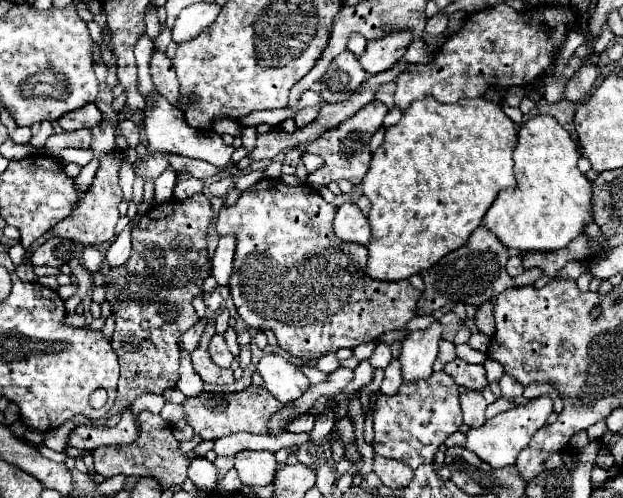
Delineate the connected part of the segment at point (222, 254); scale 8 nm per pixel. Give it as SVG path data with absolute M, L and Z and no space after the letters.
M222 235L212 257L212 275L218 281L218 285L228 285L228 279L232 275L234 249L236 249L236 239L232 235Z

